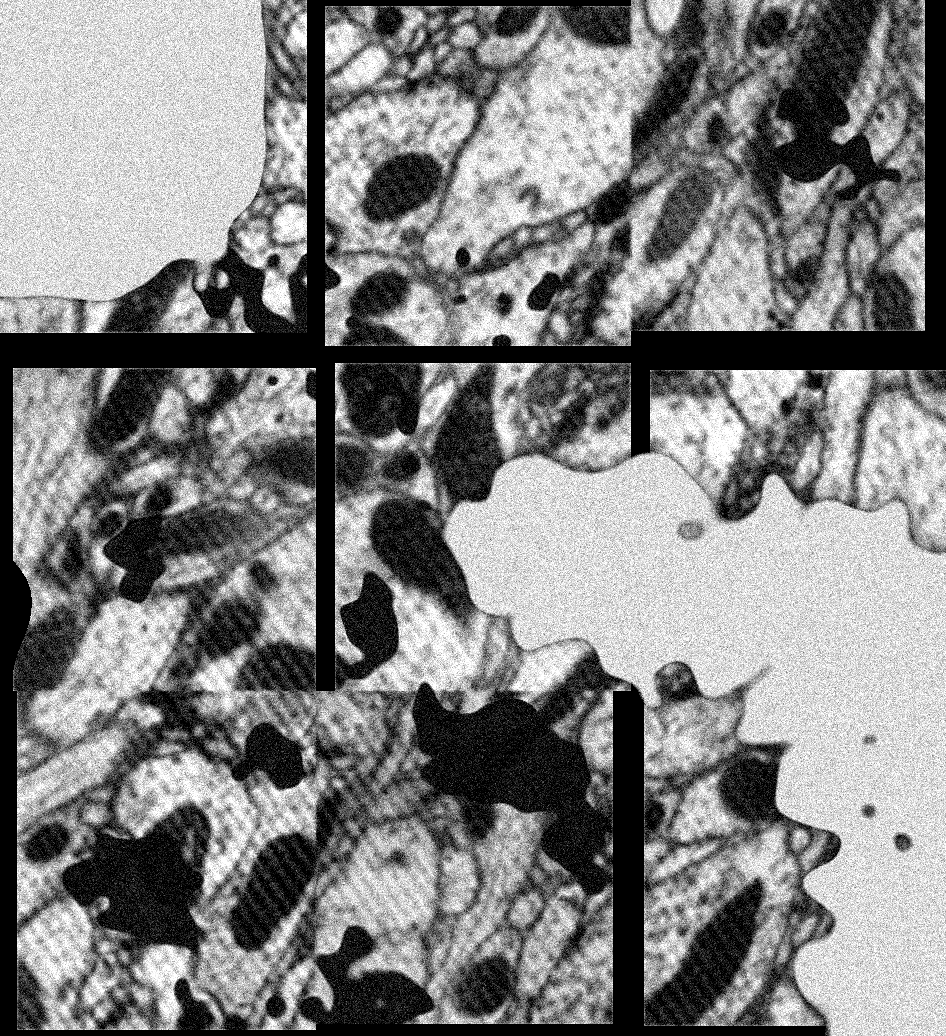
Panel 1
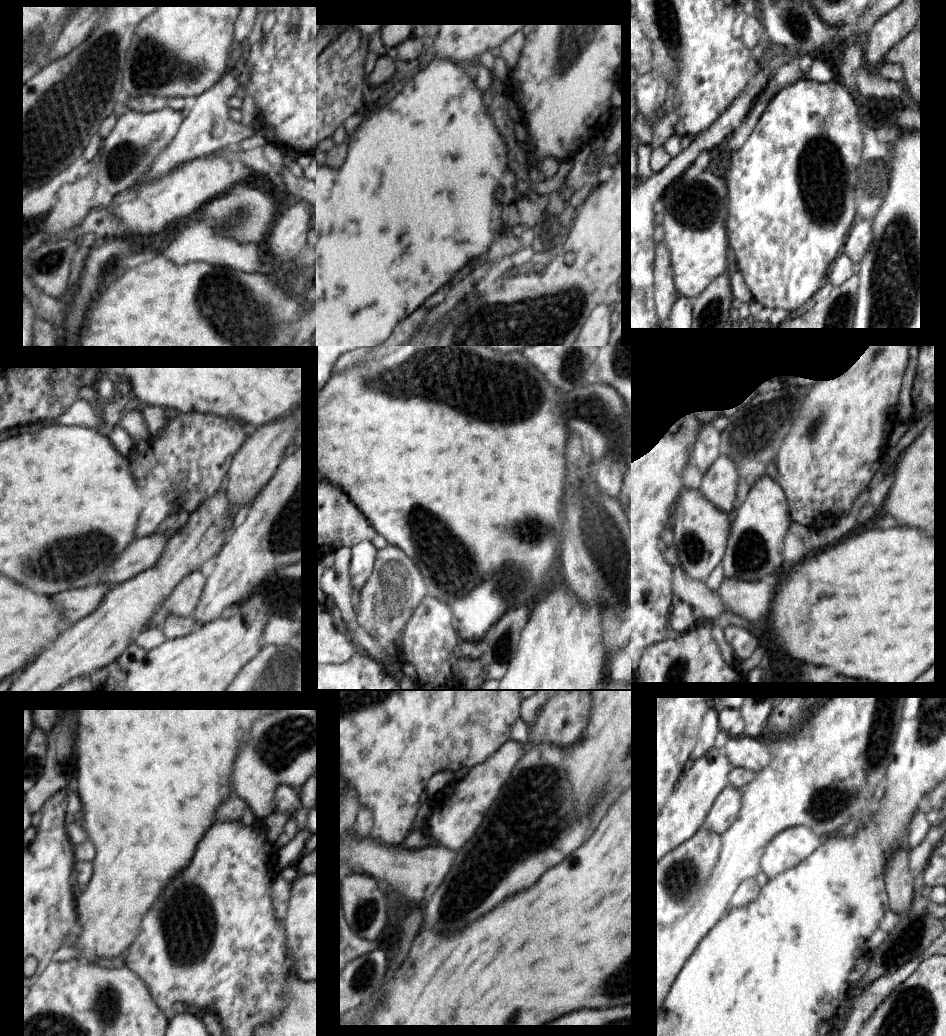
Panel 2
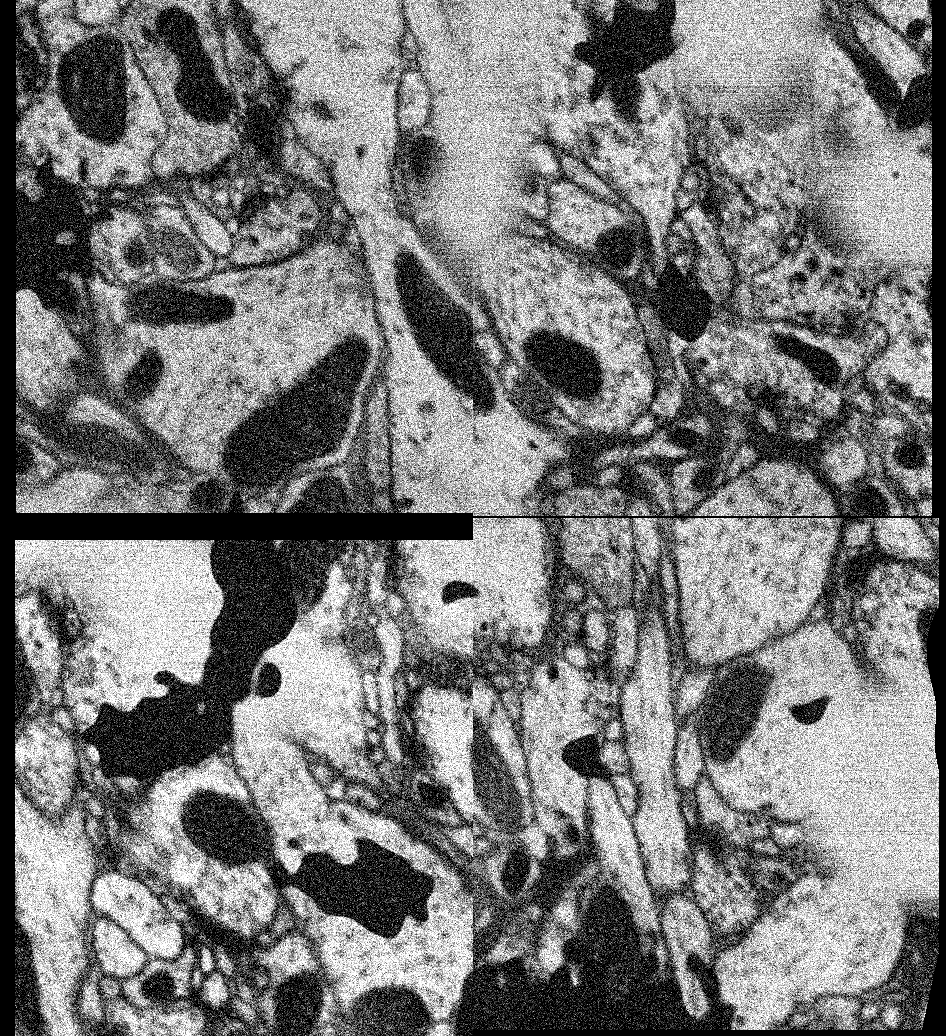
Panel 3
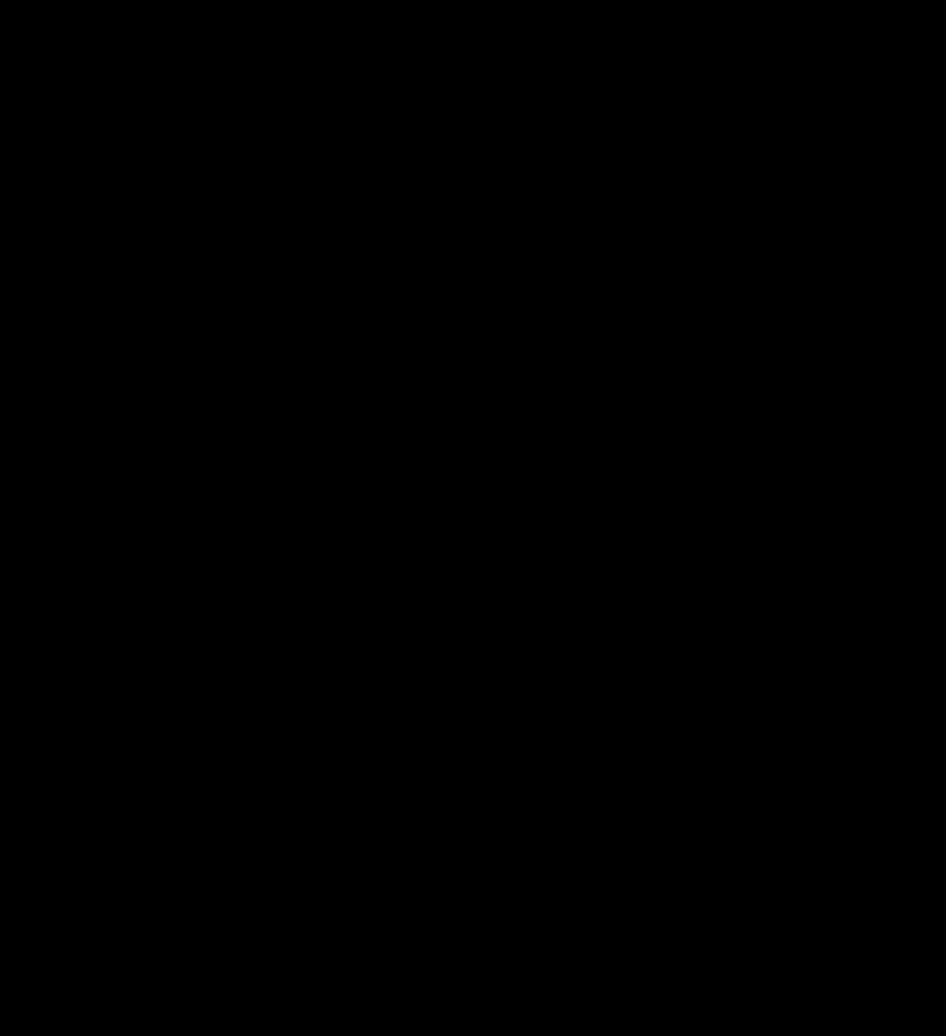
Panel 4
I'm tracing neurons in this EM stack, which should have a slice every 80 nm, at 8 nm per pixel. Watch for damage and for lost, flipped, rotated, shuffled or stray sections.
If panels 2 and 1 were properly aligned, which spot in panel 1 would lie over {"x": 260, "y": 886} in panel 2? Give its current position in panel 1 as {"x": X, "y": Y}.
{"x": 410, "y": 101}

